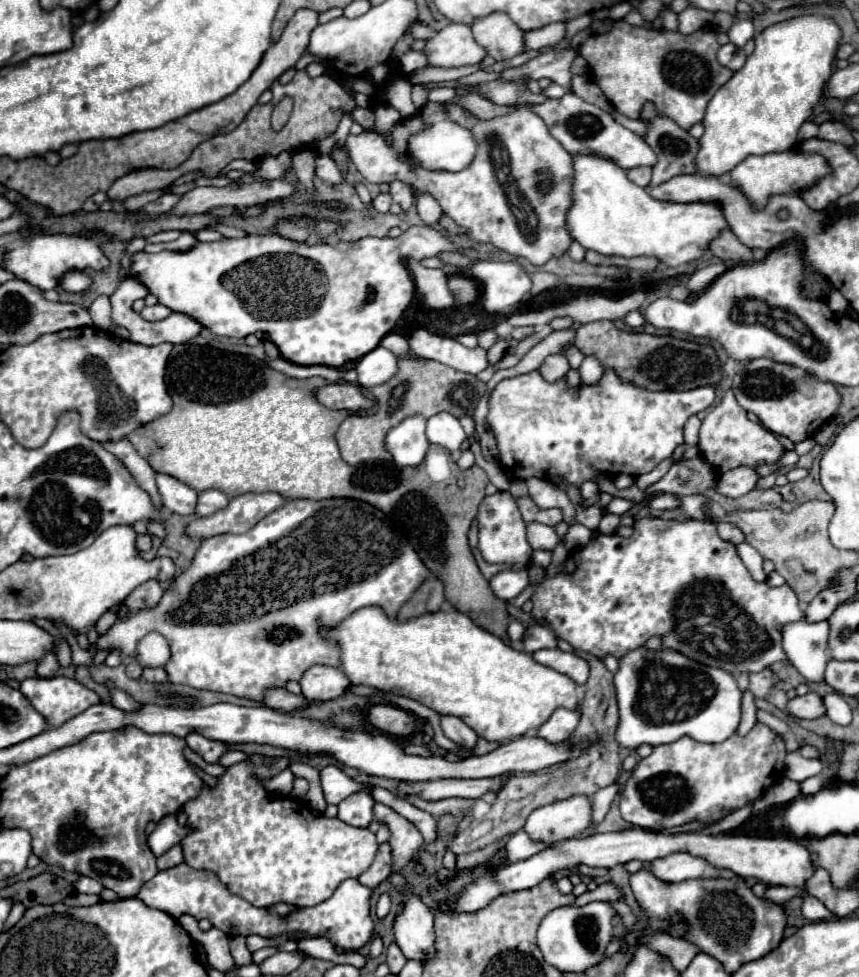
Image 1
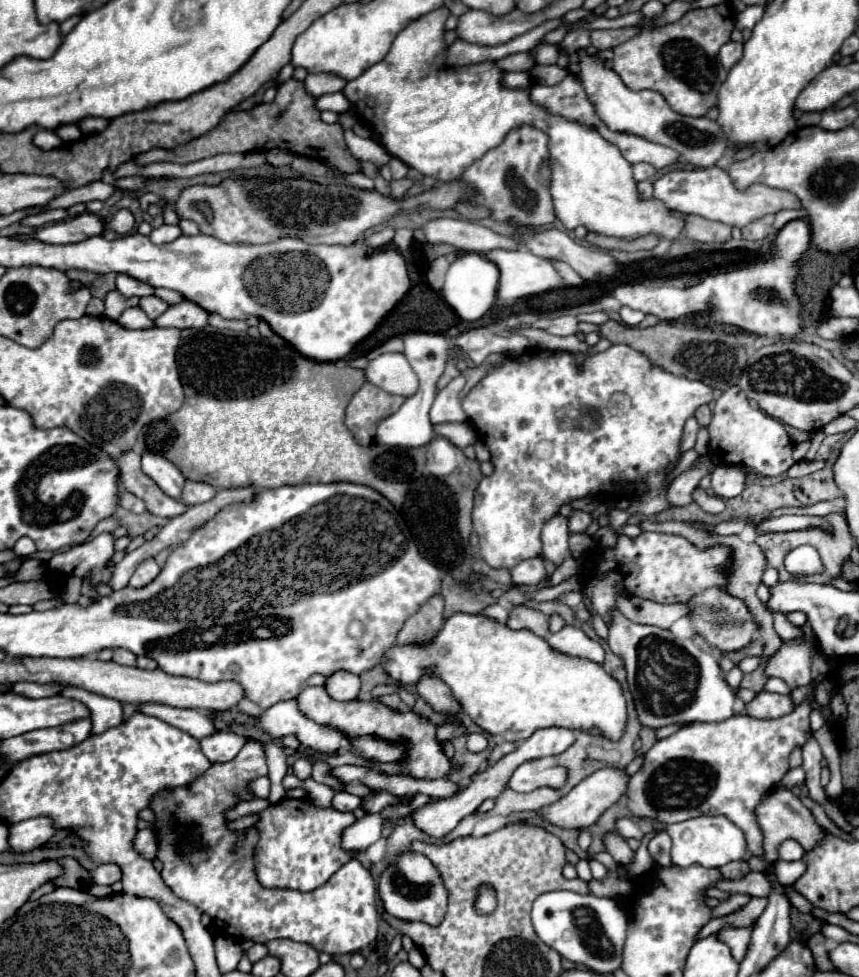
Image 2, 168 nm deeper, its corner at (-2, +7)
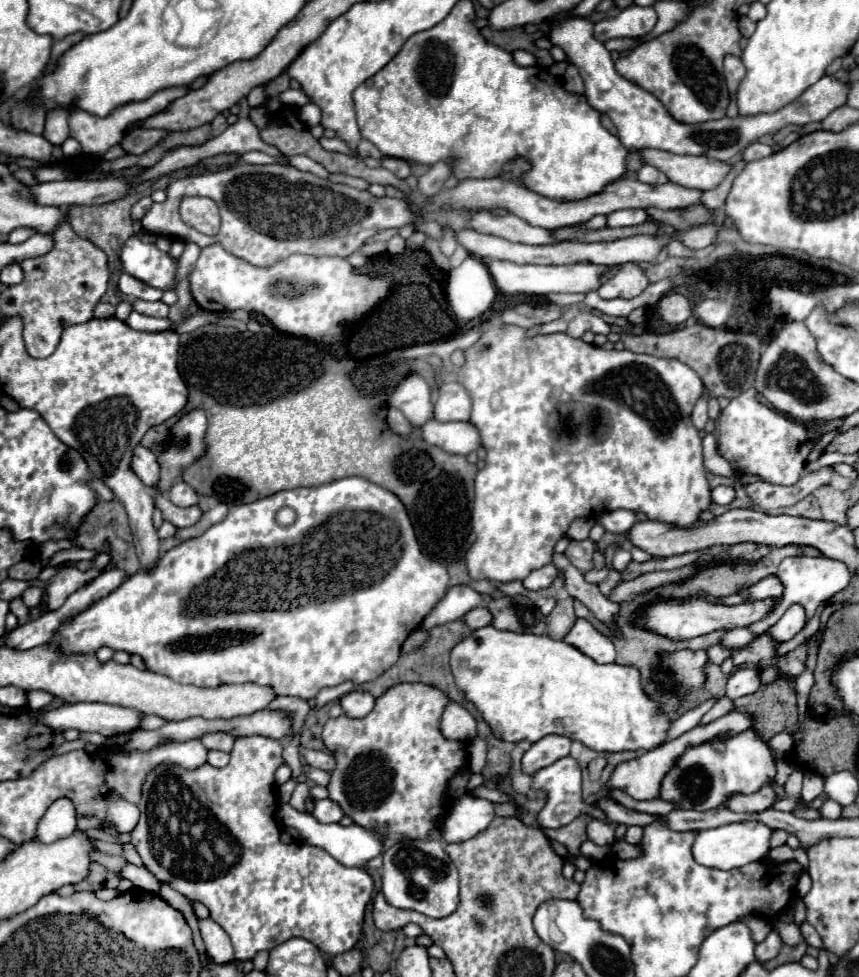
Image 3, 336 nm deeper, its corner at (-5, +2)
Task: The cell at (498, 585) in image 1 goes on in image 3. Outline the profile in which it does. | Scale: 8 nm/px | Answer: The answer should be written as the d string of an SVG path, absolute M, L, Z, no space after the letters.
M548 563L548 565L544 565L542 569L532 571L522 583L524 583L524 587L530 589L530 591L540 591L540 589L548 589L548 587L554 583L556 577L558 577L558 569L556 569L552 563Z

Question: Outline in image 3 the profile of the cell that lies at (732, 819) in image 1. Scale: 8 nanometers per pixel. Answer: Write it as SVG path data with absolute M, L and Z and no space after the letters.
M562 757L556 763L540 769L538 773L534 773L534 787L536 789L544 789L548 793L548 803L540 811L537 816L538 825L541 828L556 829L564 827L576 819L580 814L587 814L592 818L605 820L606 816L600 809L586 805L582 801L582 775L580 775L580 765L576 759L572 757Z

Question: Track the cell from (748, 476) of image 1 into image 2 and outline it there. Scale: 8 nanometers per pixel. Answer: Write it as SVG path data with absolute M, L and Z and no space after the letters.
M721 464L711 472L711 488L721 498L733 498L739 496L745 488L747 474L741 470L741 466L733 464Z

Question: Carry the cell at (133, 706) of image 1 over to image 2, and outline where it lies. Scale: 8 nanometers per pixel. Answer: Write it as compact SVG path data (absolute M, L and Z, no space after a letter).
M143 702L137 704L137 710L141 710L147 716L155 716L161 718L163 722L185 730L187 734L191 734L193 738L201 738L201 736L209 736L213 732L217 732L213 728L213 724L209 724L209 720L205 720L205 712L203 710L179 710L179 708L171 708L165 704L155 704L155 702Z

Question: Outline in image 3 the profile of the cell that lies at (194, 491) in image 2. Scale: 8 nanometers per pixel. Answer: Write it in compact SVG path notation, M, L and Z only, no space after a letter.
M178 481L176 485L172 485L170 493L168 493L168 499L178 505L178 507L190 507L190 505L196 505L200 495L184 481Z

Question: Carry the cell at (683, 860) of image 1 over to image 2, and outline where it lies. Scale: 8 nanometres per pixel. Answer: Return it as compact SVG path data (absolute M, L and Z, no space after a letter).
M697 816L693 820L669 824L669 826L665 826L665 830L673 840L671 862L675 866L689 868L693 864L699 864L703 868L719 868L727 862L747 858L747 844L745 844L745 836L743 836L741 828L737 828L725 816Z

